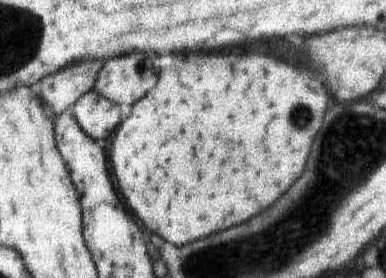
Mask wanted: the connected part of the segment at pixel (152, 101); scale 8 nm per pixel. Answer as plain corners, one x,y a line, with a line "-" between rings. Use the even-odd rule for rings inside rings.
165,54
161,58
159,84
133,105
130,115
114,132
110,156
119,188
125,196
125,202
149,232
165,238
167,242
171,242
175,246
181,246
181,244
193,242
195,238
205,238
213,232
221,232
231,226
237,226
237,224
249,220
251,216
267,210
301,176
305,162
309,158
311,142
313,142
317,130
321,128
321,122
323,122
331,103
330,94
326,91
324,84
317,80
315,72
306,67
303,70
302,66
299,70
275,56
265,56
265,54
189,54
187,58
181,58
181,56

